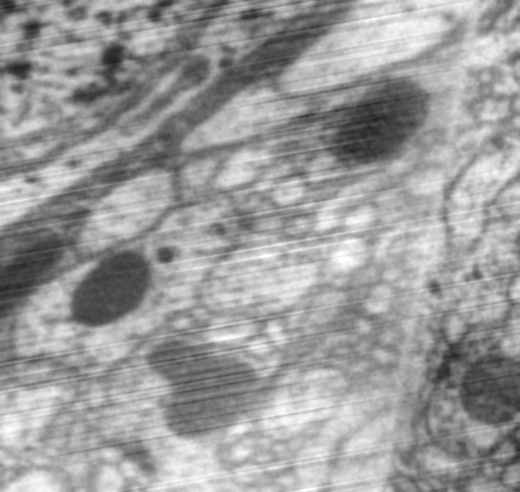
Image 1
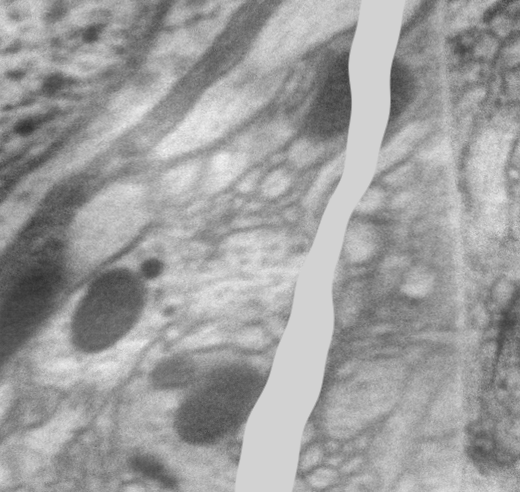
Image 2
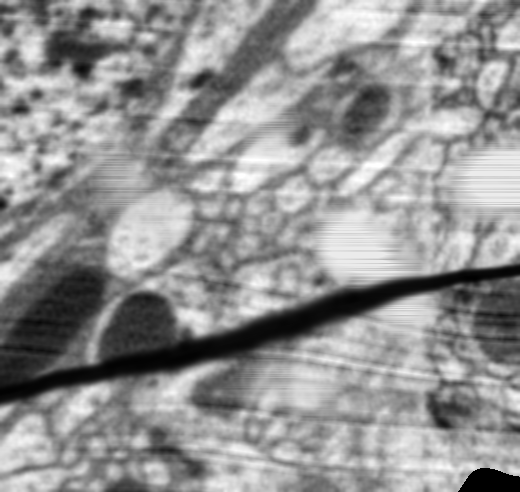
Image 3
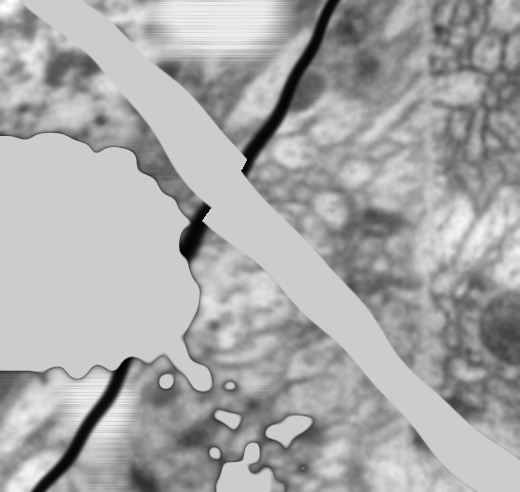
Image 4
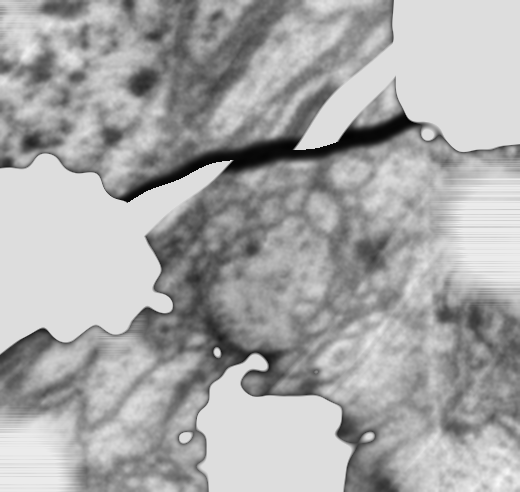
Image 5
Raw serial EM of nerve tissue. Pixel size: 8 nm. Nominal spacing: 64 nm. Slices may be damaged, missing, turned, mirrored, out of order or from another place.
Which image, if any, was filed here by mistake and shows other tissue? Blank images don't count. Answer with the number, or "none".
none

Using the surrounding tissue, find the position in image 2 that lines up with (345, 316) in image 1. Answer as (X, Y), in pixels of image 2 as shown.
(384, 303)

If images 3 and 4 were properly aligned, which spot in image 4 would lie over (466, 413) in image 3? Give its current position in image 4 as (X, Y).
(480, 414)

